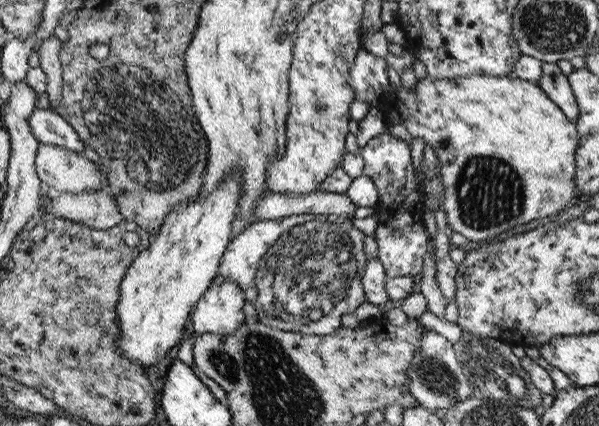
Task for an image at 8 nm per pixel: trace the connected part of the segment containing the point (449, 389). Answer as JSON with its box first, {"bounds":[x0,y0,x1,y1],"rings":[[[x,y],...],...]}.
{"bounds":[406,325,471,410],"rings":[[[423,325],[420,330],[418,349],[414,352],[406,375],[411,396],[427,410],[445,410],[457,401],[471,397],[469,381],[461,372],[451,342],[427,326]]]}

